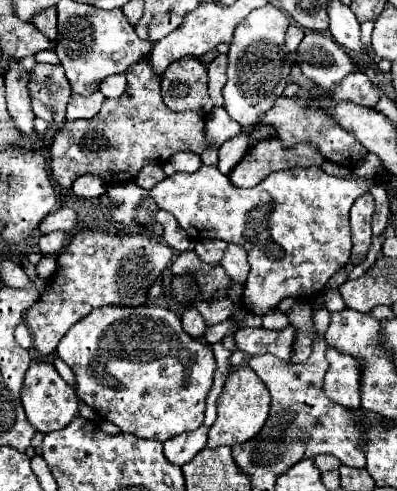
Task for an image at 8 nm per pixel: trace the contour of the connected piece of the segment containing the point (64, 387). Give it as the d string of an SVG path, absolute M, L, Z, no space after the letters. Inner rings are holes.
M33 360L25 374L23 390L21 390L21 404L27 414L27 420L41 434L49 434L49 432L69 426L79 414L79 398L75 396L75 390L57 374L53 364L39 362L39 360Z

